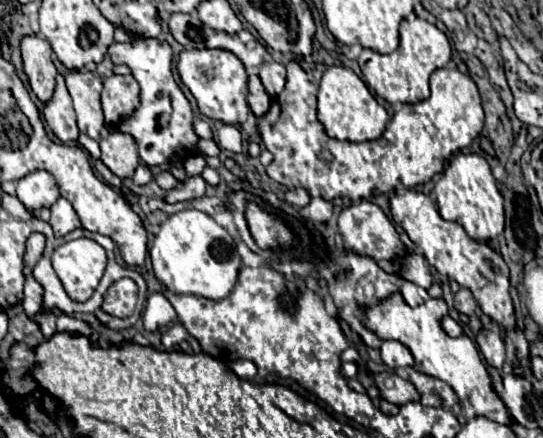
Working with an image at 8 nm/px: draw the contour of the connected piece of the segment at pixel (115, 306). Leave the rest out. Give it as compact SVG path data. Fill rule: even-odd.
M118 279L116 283L110 285L102 309L114 317L130 317L136 305L138 297L138 287L132 279Z

